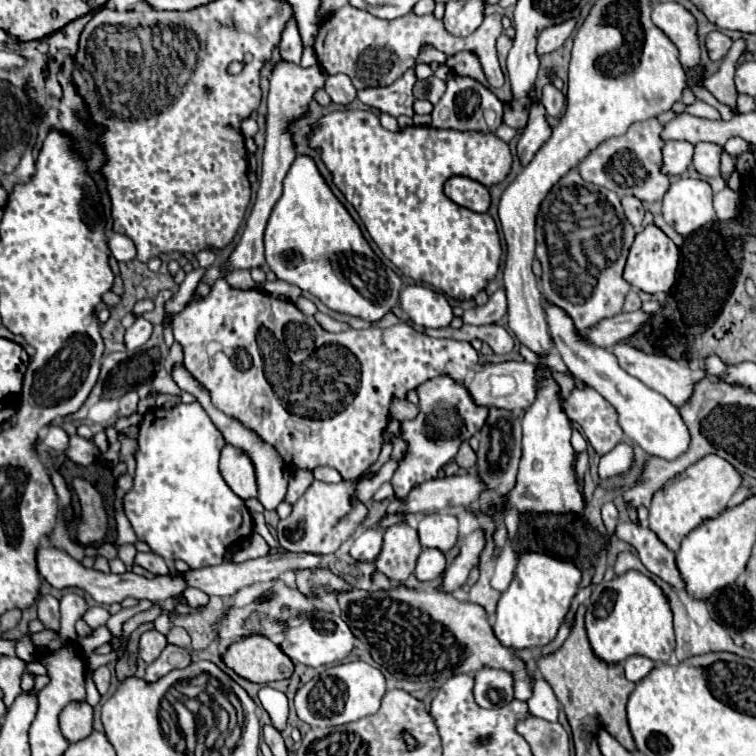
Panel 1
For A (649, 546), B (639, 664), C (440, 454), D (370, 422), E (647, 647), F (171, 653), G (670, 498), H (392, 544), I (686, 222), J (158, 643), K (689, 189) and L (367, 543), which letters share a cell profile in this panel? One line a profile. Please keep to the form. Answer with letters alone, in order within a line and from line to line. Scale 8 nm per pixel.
A
B
C
D
E
F
G
H
I K
J
L

